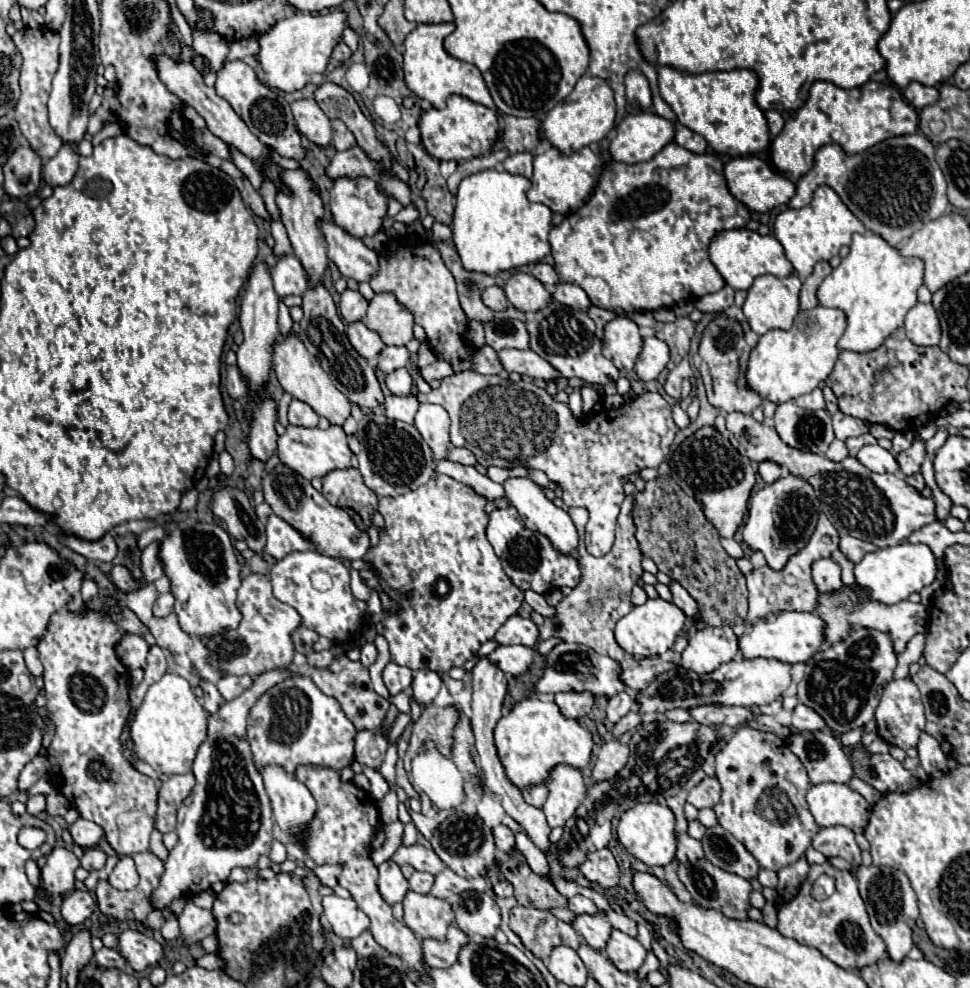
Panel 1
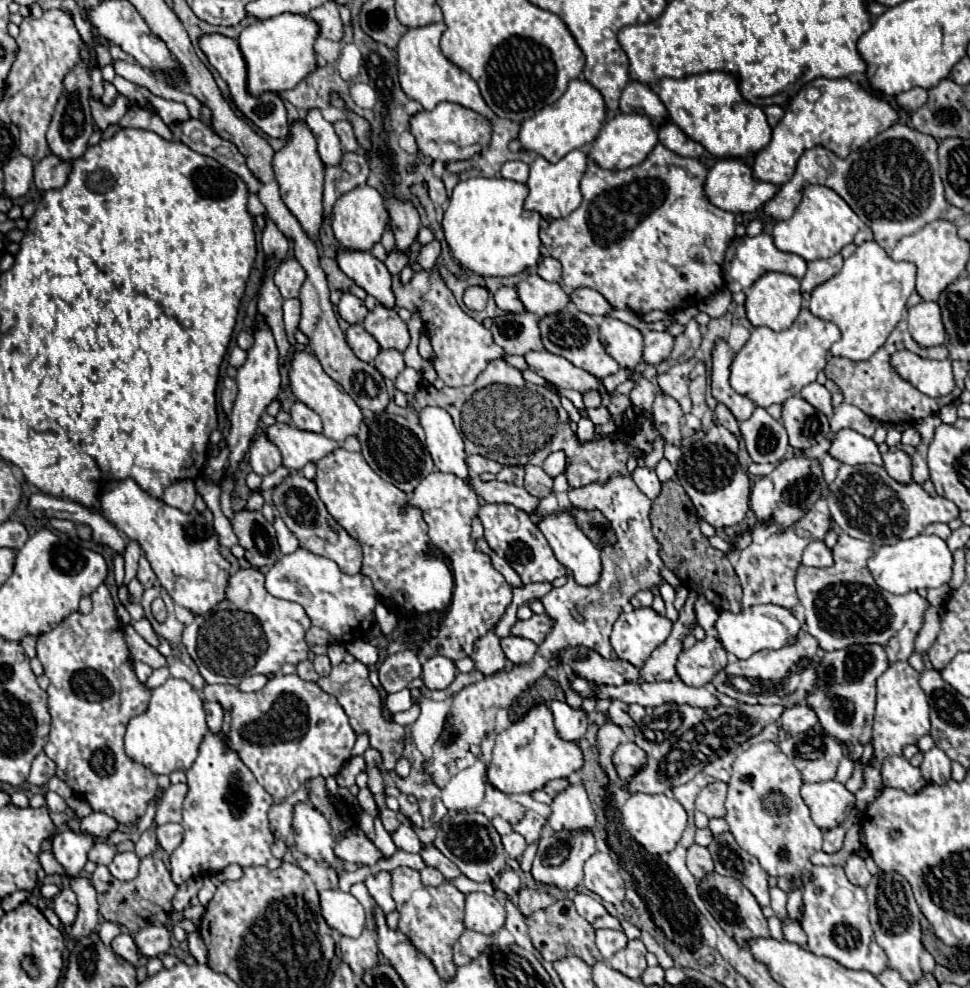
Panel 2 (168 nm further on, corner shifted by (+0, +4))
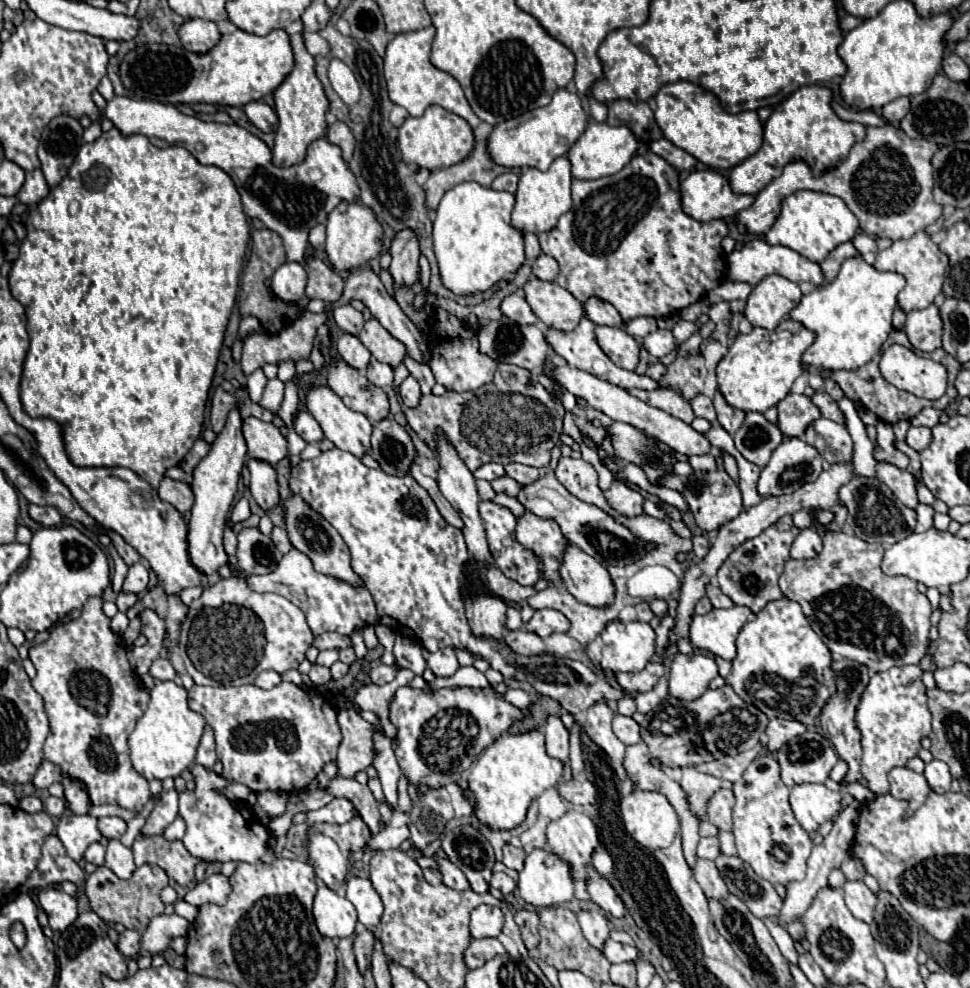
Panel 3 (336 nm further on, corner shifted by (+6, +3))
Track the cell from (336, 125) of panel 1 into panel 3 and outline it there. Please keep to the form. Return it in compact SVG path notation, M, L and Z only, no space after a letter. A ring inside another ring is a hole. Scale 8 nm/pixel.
M344 122L332 124L332 126L328 128L326 138L328 138L330 144L336 144L336 146L342 150L342 156L344 156L346 162L352 158L352 152L354 152L354 136L352 136L350 128L348 128Z

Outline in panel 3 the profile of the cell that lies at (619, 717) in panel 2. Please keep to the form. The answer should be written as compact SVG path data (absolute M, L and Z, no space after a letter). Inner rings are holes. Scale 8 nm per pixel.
M616 716L614 718L614 722L612 722L612 726L614 726L614 734L618 736L618 740L620 742L624 742L626 746L630 746L630 744L638 744L642 738L640 738L640 726L632 720L632 718L626 718L626 716Z

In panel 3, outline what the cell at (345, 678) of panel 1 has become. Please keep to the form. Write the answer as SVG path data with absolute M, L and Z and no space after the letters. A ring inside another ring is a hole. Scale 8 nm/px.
M338 696L338 724L342 742L338 748L338 776L354 778L356 772L366 770L374 760L372 750L372 724L366 722L356 708L344 706L344 696Z

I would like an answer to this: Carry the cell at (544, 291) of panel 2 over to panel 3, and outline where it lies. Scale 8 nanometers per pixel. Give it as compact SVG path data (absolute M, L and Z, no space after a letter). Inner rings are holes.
M530 278L530 282L524 286L524 298L534 314L554 330L570 332L586 316L584 306L568 290L554 282Z

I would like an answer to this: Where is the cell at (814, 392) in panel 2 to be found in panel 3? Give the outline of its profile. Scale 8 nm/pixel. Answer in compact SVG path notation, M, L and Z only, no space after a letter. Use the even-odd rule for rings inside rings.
M816 392L816 394L812 396L812 402L820 408L820 412L822 412L824 418L830 418L830 420L834 420L834 422L838 422L838 424L844 424L844 422L846 422L842 410L838 408L838 402L832 400L826 392Z

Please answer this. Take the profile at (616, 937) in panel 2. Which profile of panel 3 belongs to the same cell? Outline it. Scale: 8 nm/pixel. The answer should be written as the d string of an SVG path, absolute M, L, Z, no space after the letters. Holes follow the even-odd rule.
M606 940L606 946L604 946L602 954L612 964L636 962L638 960L638 950L634 946L626 946L626 944L620 944L620 942L614 942L614 940Z

